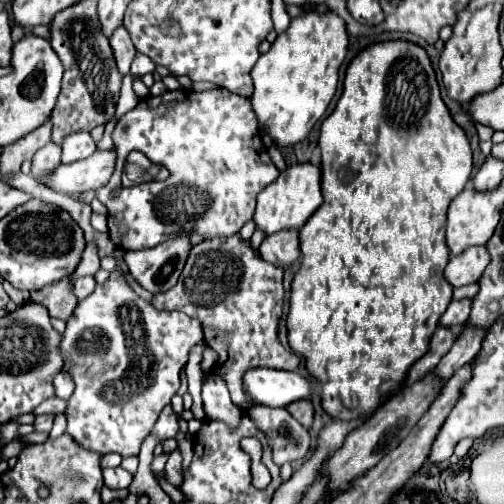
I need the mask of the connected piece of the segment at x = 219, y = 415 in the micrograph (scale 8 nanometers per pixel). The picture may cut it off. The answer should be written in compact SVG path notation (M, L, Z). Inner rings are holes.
M206 372L206 380L202 384L202 400L204 400L204 410L208 418L224 420L232 424L232 428L240 422L240 416L244 410L234 408L228 386L222 376L214 372Z

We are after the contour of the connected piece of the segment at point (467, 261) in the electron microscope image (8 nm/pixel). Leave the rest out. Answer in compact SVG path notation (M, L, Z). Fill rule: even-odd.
M476 246L464 250L460 256L452 256L444 270L444 276L452 284L452 288L460 288L478 282L486 266L488 266L488 252L484 246Z

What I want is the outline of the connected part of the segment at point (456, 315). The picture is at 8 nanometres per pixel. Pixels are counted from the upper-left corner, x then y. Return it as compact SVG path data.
M454 300L454 302L450 302L450 306L448 306L448 310L442 314L442 318L440 318L440 326L444 326L444 328L452 328L452 326L460 326L460 324L464 324L466 320L468 320L468 312L470 312L470 300Z

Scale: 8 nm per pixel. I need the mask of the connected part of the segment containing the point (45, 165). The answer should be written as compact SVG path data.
M48 142L32 158L32 176L36 176L36 172L48 172L48 168L54 168L56 164L60 164L60 146L54 142Z

